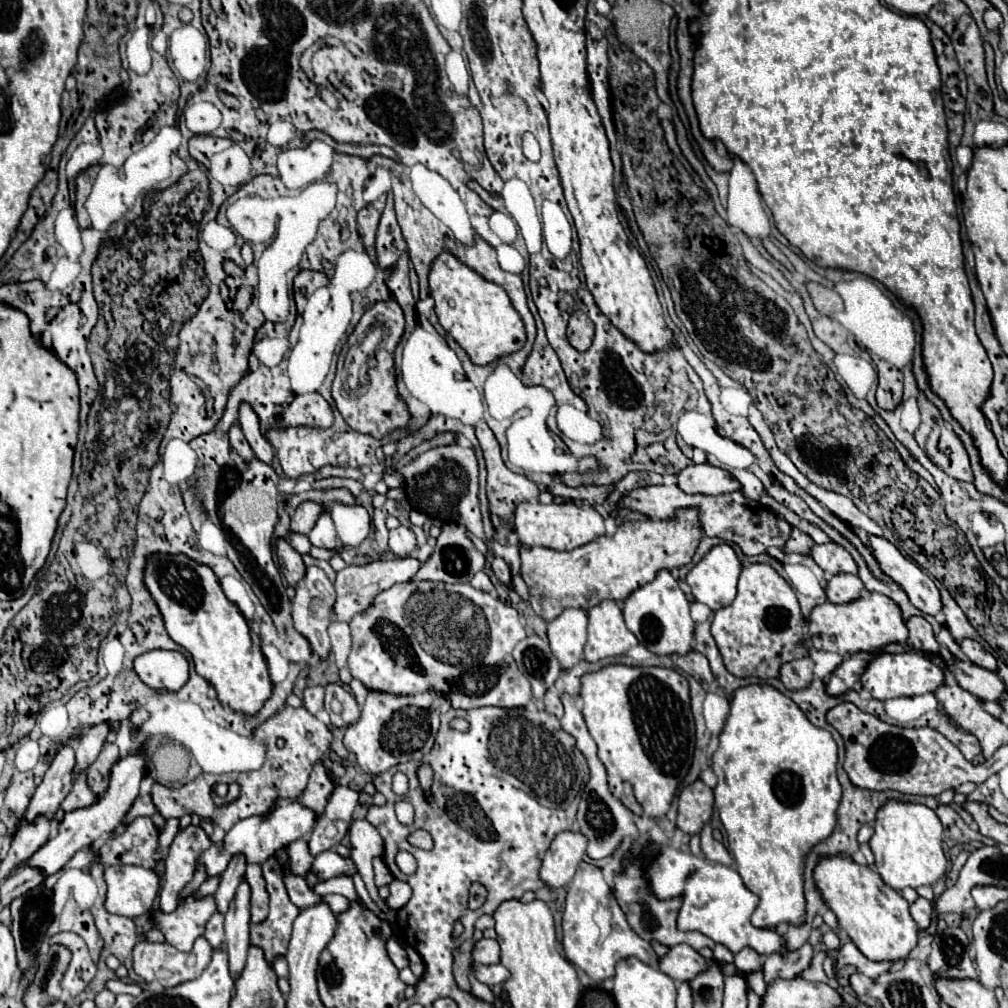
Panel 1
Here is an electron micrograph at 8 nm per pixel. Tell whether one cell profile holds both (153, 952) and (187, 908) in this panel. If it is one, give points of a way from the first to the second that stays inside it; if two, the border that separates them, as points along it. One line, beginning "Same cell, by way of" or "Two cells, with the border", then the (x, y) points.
Two cells, with the border (165, 942), (180, 951), (190, 952), (196, 939), (204, 936)

